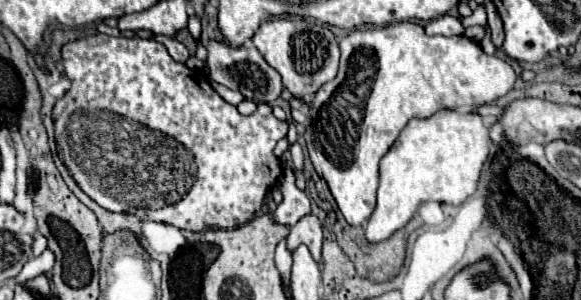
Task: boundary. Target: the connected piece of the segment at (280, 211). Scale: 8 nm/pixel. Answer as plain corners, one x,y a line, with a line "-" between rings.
291,168
283,170
281,180
277,180
277,188
281,190
283,200
277,206
273,218
279,224
289,224
291,226
291,224
295,224
301,218
301,214
309,212
309,208
311,208
309,198
307,198
305,192
301,192
295,186
295,172

